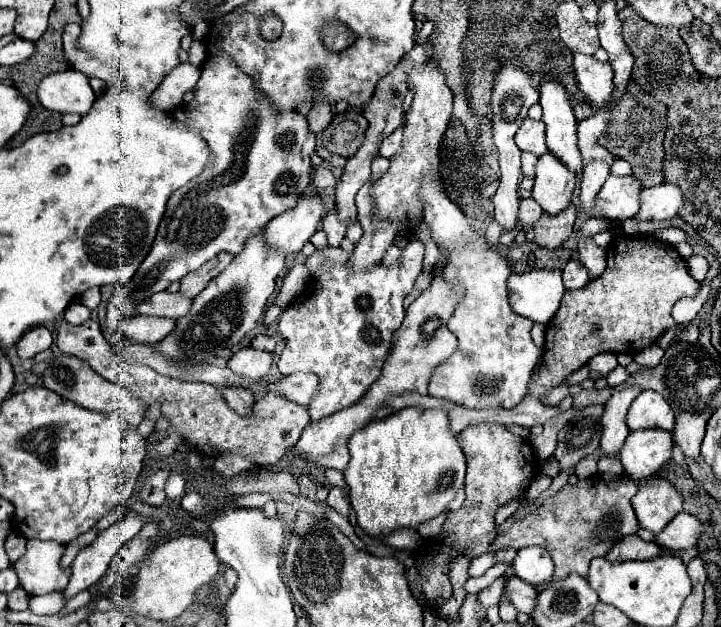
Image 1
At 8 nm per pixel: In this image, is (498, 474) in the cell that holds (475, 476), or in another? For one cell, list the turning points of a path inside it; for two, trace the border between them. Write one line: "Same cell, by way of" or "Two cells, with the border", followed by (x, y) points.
Same cell, by way of (487, 480)

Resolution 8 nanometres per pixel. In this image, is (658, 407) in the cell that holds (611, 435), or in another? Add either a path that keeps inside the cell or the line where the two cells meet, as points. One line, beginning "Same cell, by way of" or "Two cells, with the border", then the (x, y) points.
Two cells, with the border (631, 431), (628, 428), (628, 424), (626, 424), (626, 416), (630, 409), (630, 404), (642, 391)

